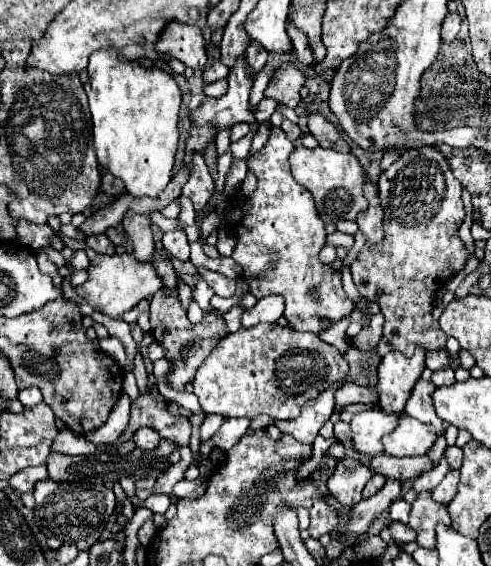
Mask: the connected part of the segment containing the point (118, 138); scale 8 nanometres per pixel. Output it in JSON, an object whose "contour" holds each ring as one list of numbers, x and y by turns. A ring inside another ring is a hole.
{"contour":[[95,51,89,57,89,81,85,83,85,91,89,97,89,109,93,119,93,145,99,167,109,171,113,177,123,179,125,189,133,197,157,197,167,183,171,181,171,169,177,153,179,141,179,105,181,91,171,75,161,69,145,69,135,61,119,61,117,53]]}

